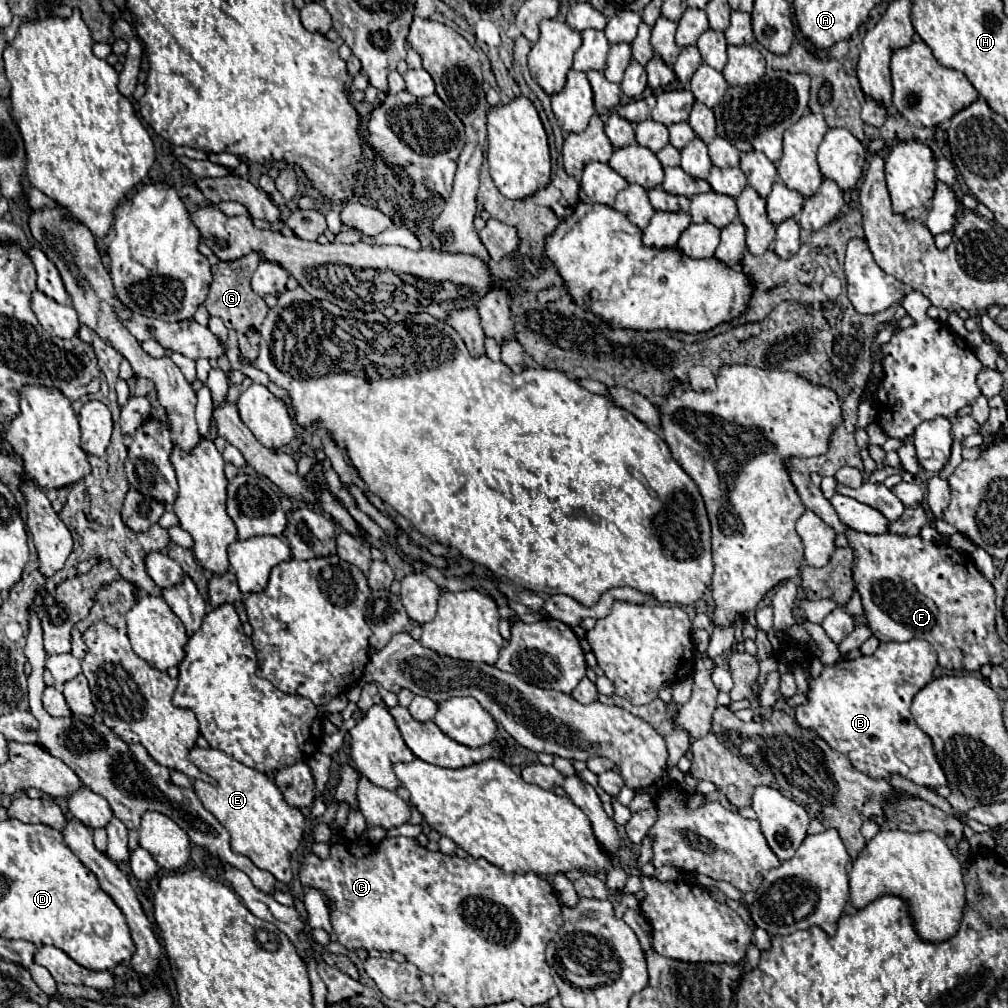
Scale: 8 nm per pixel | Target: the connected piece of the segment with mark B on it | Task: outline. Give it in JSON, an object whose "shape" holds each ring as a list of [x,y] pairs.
{"shape":[[[912,639],[912,641],[906,641],[906,643],[880,643],[880,647],[876,649],[874,655],[870,657],[858,657],[858,659],[852,659],[852,661],[838,661],[830,667],[824,667],[824,671],[820,673],[818,679],[812,679],[808,677],[808,683],[810,683],[810,695],[808,695],[808,703],[802,705],[802,707],[796,707],[796,721],[800,723],[800,727],[804,729],[814,729],[832,749],[844,753],[858,771],[864,771],[866,775],[870,777],[884,777],[888,779],[892,773],[898,773],[918,785],[926,785],[926,787],[940,787],[940,785],[946,785],[946,779],[944,779],[944,773],[940,771],[940,765],[936,763],[936,757],[934,757],[934,751],[932,751],[932,741],[928,739],[928,735],[924,735],[924,731],[920,731],[920,727],[916,727],[916,721],[912,719],[912,713],[910,713],[910,705],[912,705],[912,699],[916,697],[916,691],[924,689],[930,681],[932,681],[932,671],[936,667],[936,651],[932,649],[932,645],[928,641],[920,641],[920,639]]]}

